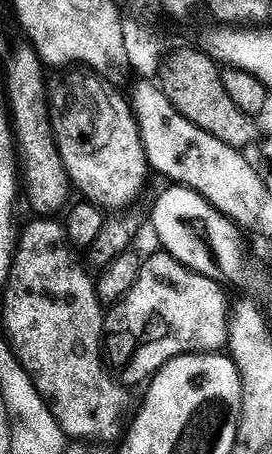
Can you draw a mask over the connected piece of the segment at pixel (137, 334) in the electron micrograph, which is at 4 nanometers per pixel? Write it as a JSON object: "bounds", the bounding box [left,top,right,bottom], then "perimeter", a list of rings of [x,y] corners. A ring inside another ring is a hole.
{"bounds":[105,251,229,357],"perimeter":[[[158,251],[159,253],[153,253],[144,258],[141,262],[141,267],[138,271],[138,277],[135,279],[134,285],[131,287],[130,291],[124,298],[118,301],[116,304],[112,306],[108,310],[107,320],[105,323],[105,331],[107,334],[107,345],[108,348],[121,348],[126,349],[125,353],[128,354],[129,357],[138,354],[141,347],[147,347],[149,343],[155,343],[155,341],[165,341],[167,337],[171,337],[171,333],[173,331],[177,331],[177,333],[191,333],[191,337],[193,337],[193,345],[195,347],[207,347],[207,355],[213,355],[218,352],[218,349],[224,350],[226,346],[229,344],[229,309],[227,306],[227,301],[225,305],[225,295],[221,291],[220,287],[216,285],[215,282],[212,281],[209,277],[204,277],[204,272],[198,271],[196,269],[189,268],[185,266],[183,263],[177,261],[172,255],[166,251]]]}

